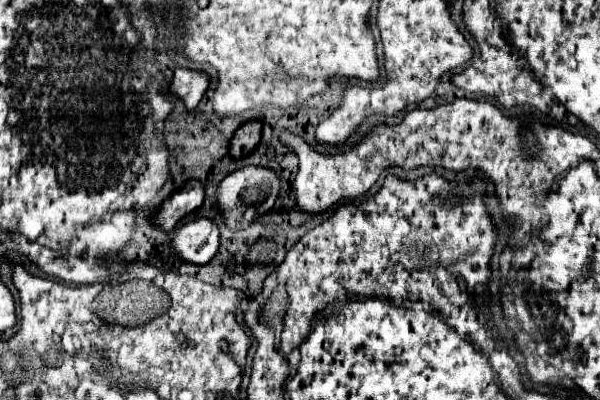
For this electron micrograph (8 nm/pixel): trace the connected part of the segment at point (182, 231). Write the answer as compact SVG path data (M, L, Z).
M206 217L194 219L174 233L172 247L184 261L204 265L216 255L220 247L218 225Z

